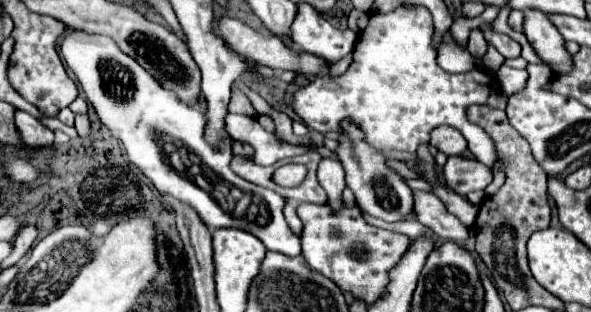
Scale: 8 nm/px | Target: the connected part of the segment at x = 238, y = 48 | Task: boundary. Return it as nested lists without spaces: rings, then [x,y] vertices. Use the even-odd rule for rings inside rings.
[[[223,17],[221,21],[215,21],[215,33],[219,37],[223,37],[223,41],[227,43],[227,47],[251,61],[255,61],[257,65],[265,65],[271,69],[287,69],[287,71],[299,71],[305,75],[323,75],[327,63],[323,63],[321,59],[315,59],[315,55],[307,55],[307,53],[299,53],[293,51],[291,47],[287,47],[279,37],[275,35],[263,35],[259,31],[253,31],[251,27],[247,27],[245,23],[237,21],[237,19],[229,19]]]

